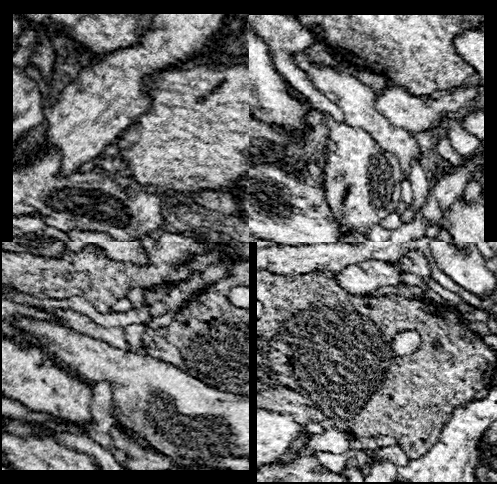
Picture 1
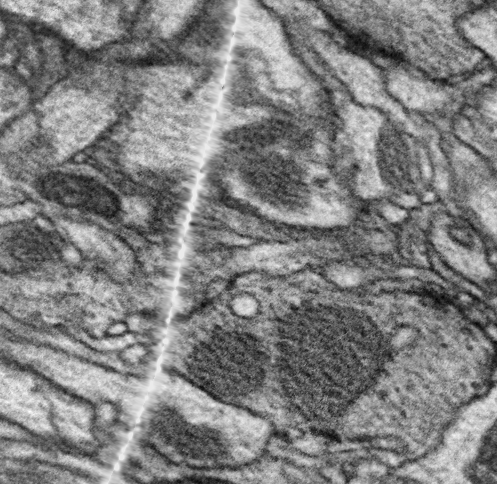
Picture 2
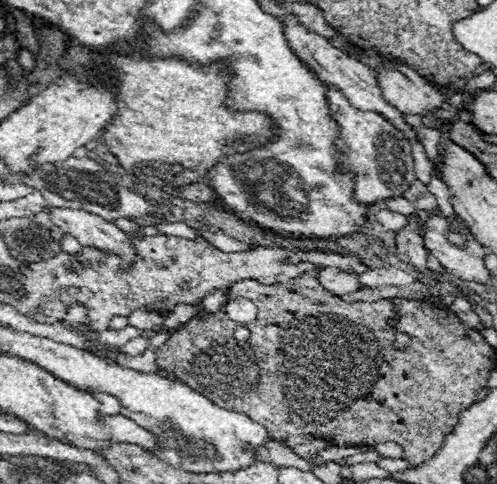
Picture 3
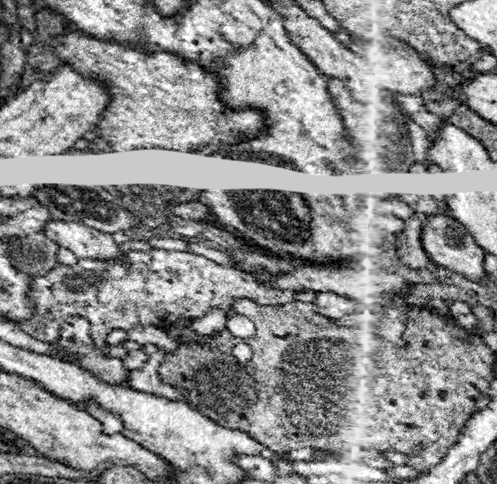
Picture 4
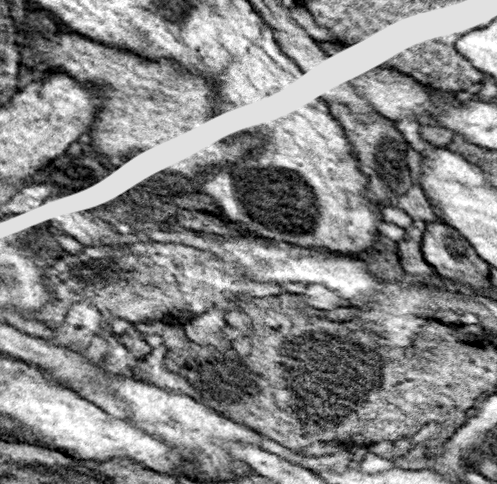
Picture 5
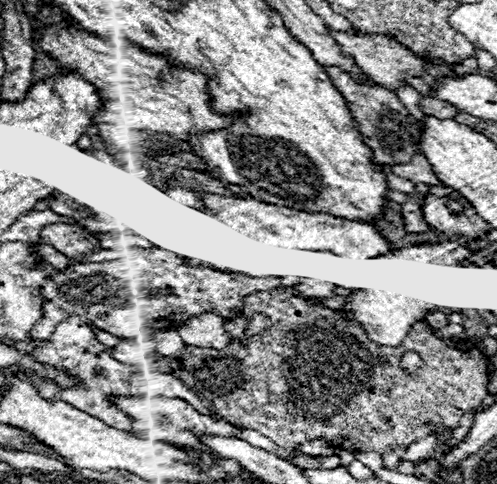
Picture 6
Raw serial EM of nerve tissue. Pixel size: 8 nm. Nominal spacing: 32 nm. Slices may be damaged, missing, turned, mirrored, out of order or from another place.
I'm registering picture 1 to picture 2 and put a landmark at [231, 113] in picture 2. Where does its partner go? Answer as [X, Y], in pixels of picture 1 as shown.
[247, 131]

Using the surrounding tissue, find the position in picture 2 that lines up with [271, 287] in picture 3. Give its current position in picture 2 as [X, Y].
[273, 281]

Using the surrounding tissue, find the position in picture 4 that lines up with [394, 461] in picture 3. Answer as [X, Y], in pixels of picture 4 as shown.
[394, 468]

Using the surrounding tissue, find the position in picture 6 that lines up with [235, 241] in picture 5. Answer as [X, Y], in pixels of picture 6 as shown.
[237, 204]

